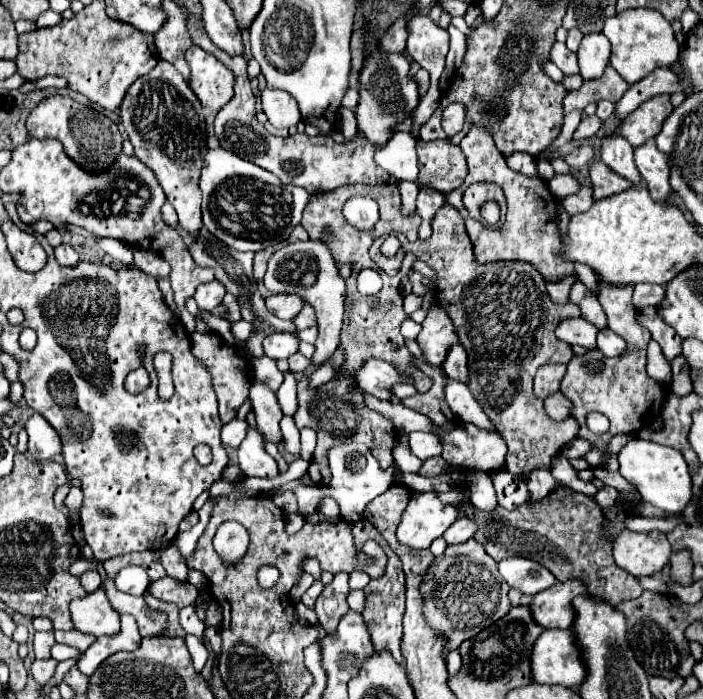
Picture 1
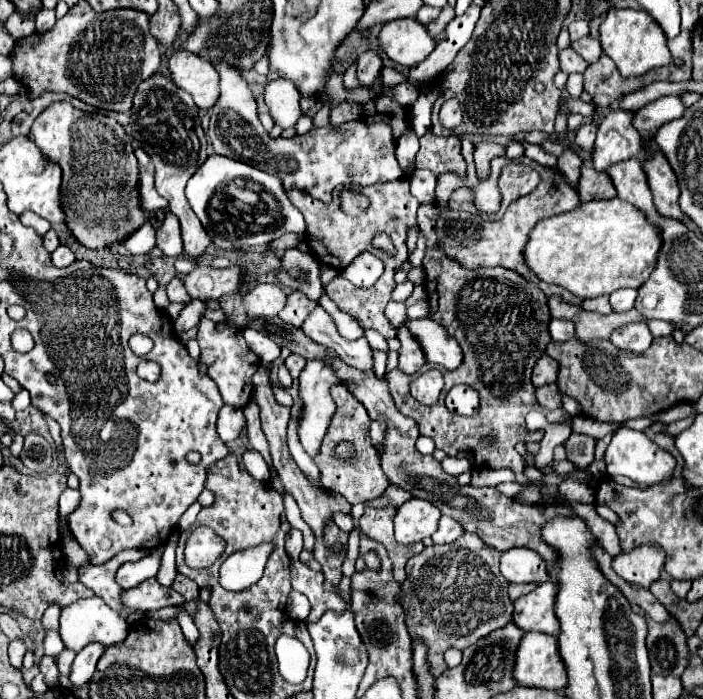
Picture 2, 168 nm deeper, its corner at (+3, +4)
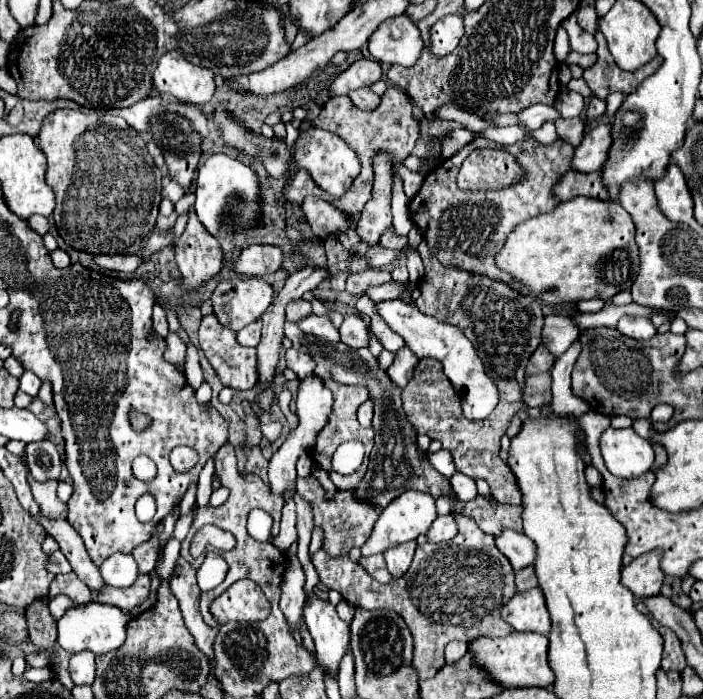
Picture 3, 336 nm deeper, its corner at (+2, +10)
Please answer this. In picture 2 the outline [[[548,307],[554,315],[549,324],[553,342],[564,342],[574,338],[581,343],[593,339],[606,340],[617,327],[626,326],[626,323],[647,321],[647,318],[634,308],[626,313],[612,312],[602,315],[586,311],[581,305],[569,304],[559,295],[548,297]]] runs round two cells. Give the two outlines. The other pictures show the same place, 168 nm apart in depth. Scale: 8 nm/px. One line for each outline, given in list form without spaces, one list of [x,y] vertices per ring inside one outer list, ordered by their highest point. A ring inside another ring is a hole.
[[[559,295],[548,297],[548,307],[555,317],[575,324],[575,338],[581,343],[587,343],[593,339],[606,340],[617,327],[626,326],[626,323],[647,321],[647,318],[634,308],[626,313],[612,312],[609,315],[602,315],[598,312],[586,311],[581,305],[569,304]]]
[[[553,316],[549,324],[549,331],[553,342],[564,342],[575,338],[576,327],[572,321]]]

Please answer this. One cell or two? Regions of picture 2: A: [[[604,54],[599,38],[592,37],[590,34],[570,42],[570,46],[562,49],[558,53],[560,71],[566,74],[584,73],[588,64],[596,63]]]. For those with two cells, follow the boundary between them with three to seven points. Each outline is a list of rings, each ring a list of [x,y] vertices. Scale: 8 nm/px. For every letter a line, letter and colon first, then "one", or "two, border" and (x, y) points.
A: two, border (570, 45), (579, 55), (588, 63)

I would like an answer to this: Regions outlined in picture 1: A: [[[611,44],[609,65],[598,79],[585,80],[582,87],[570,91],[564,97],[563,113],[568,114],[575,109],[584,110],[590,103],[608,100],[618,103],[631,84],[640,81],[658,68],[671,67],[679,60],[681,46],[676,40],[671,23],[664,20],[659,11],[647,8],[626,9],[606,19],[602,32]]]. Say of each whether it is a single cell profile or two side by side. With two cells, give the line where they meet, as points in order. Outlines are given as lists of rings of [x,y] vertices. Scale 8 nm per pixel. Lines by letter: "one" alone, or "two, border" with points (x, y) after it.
A: two, border (609, 63), (619, 74), (630, 84)

